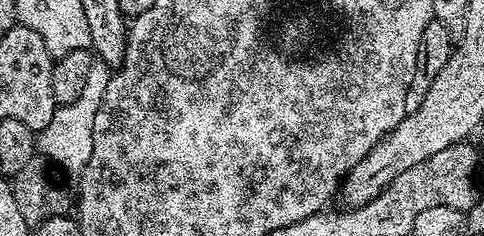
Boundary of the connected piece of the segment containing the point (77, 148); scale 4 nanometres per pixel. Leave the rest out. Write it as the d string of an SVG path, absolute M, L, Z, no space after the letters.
M94 59L91 63L91 71L87 75L87 84L80 92L79 99L75 99L75 103L58 105L55 115L51 115L51 123L47 123L47 127L43 127L36 134L40 156L53 163L58 161L67 172L73 175L80 174L87 159L91 159L95 115L99 115L99 103L103 103L103 95L107 91L110 76L111 67L100 59Z

